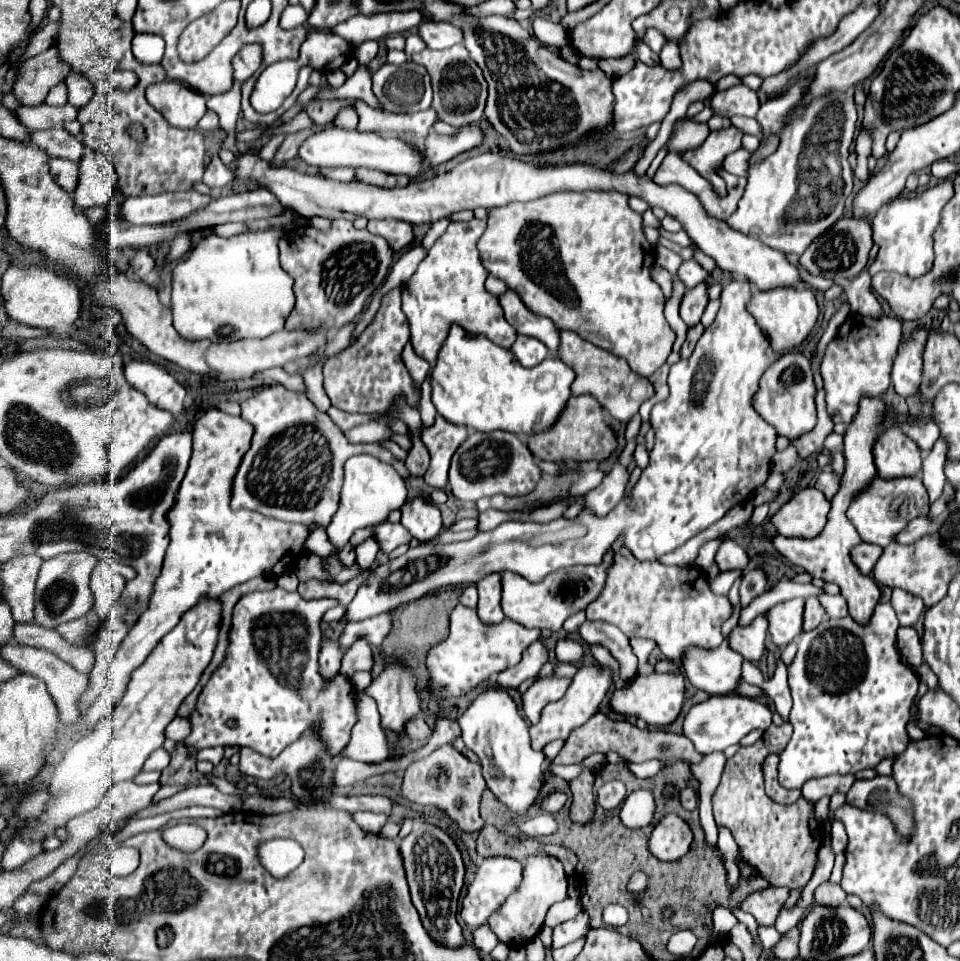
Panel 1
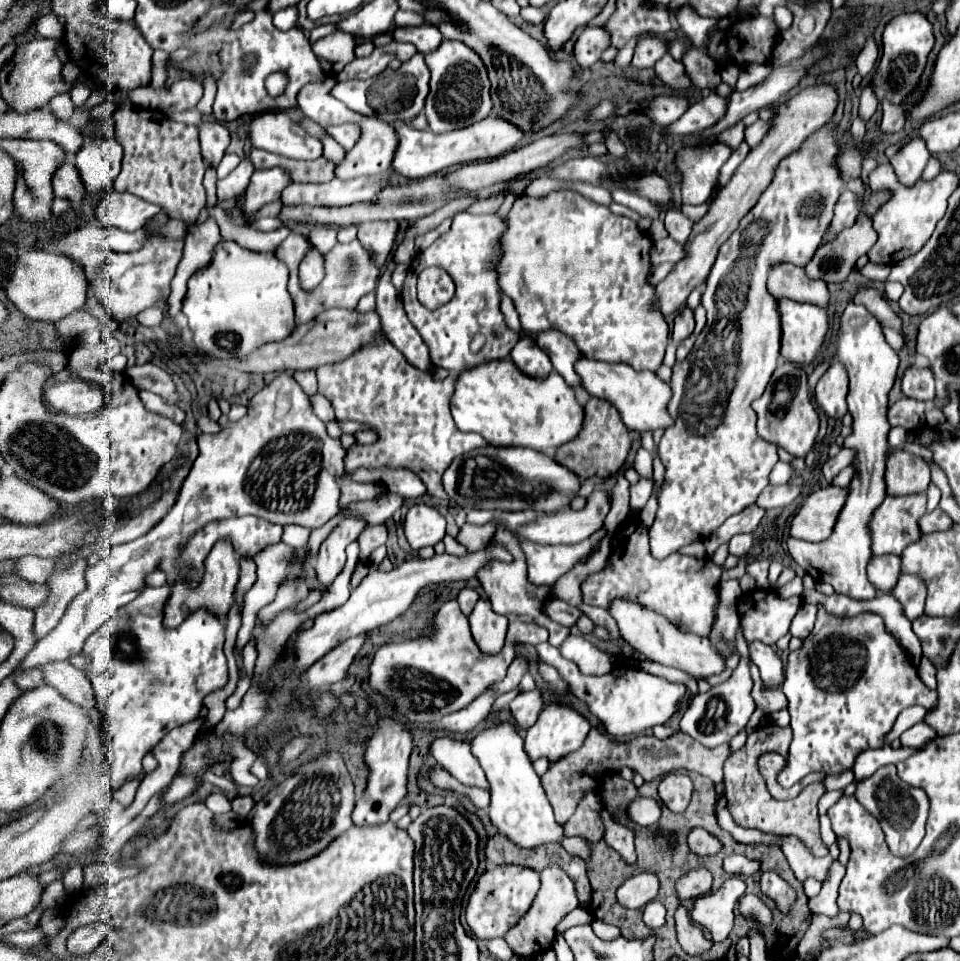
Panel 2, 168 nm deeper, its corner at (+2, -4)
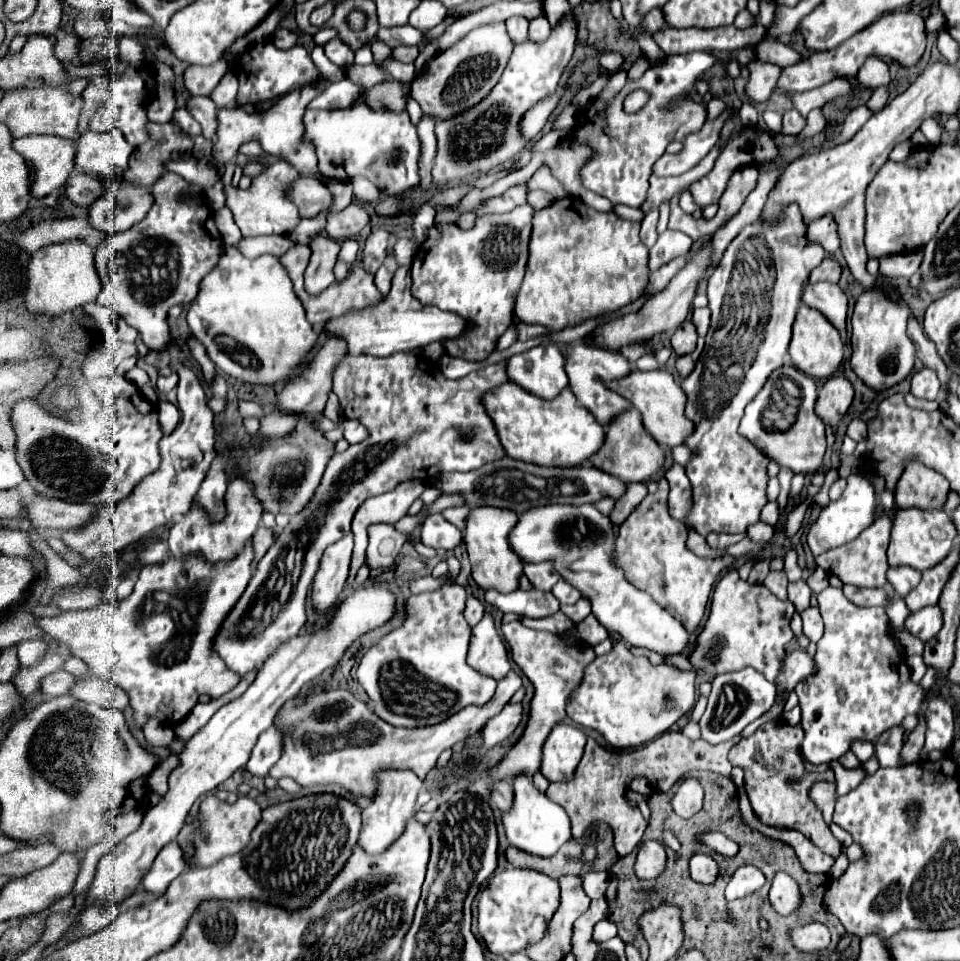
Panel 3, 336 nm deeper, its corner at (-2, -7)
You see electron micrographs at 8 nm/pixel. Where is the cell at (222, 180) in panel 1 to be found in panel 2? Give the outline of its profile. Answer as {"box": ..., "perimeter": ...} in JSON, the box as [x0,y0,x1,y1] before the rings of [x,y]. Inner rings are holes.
{"box":[199,120,229,166],"perimeter":[[[203,120],[199,124],[199,140],[201,140],[201,154],[203,160],[211,166],[217,166],[229,146],[229,132],[215,120]]]}

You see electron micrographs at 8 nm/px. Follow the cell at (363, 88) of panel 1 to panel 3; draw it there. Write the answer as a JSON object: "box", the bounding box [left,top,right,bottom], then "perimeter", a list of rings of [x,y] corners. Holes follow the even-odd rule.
{"box":[391,47,419,63],"perimeter":[[[395,47],[391,51],[391,57],[401,63],[413,63],[417,59],[417,53],[419,53],[419,47]]]}

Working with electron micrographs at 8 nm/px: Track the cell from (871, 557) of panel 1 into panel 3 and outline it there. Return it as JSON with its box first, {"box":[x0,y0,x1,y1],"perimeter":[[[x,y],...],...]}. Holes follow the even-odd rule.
{"box":[887,567,921,597],"perimeter":[[[889,567],[887,581],[891,583],[897,595],[905,597],[921,581],[921,573],[915,571],[913,567]]]}

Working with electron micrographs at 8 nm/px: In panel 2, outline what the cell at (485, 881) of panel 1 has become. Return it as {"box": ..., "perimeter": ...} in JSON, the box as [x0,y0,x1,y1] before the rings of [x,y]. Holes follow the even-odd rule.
{"box":[467,866,541,940],"perimeter":[[[495,866],[487,870],[475,884],[473,894],[469,896],[467,904],[467,924],[473,930],[473,934],[481,940],[491,938],[503,938],[507,930],[525,916],[525,912],[531,908],[533,898],[537,896],[541,886],[539,872],[531,868],[519,868],[519,866]]]}

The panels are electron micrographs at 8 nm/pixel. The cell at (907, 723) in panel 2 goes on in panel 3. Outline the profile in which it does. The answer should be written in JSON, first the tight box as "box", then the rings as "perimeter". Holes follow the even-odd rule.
{"box":[875,725,905,767],"perimeter":[[[895,725],[887,731],[883,731],[883,735],[879,735],[877,743],[875,743],[875,757],[879,759],[881,767],[897,767],[899,765],[899,751],[903,745],[903,735],[905,735],[905,727],[903,725]]]}

